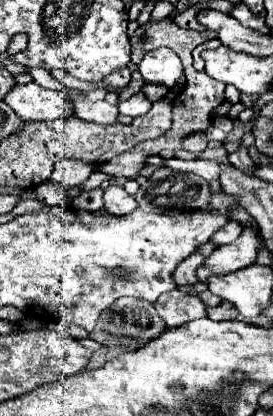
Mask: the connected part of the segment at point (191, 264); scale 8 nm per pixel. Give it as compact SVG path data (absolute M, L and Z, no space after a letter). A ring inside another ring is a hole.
M194 252L192 256L188 256L174 272L174 282L176 286L188 286L188 284L196 284L198 278L196 278L196 268L200 264L204 264L206 258L200 254L200 252Z

